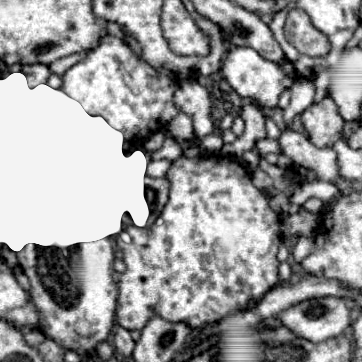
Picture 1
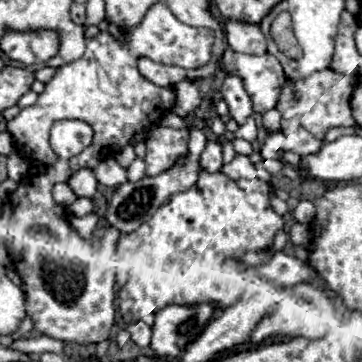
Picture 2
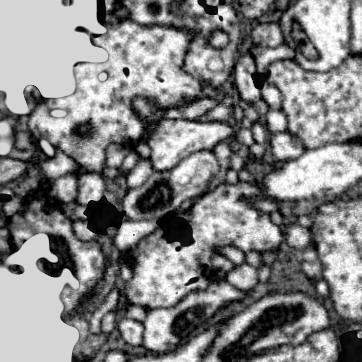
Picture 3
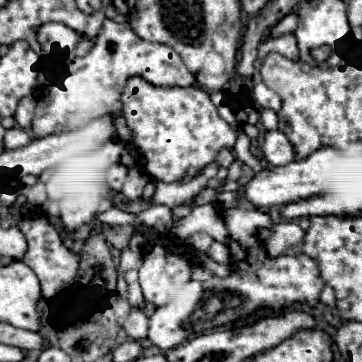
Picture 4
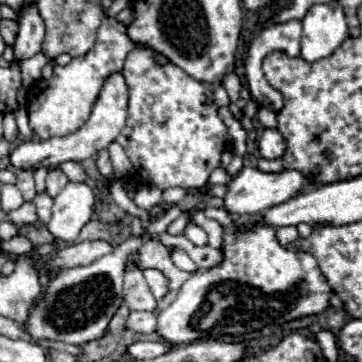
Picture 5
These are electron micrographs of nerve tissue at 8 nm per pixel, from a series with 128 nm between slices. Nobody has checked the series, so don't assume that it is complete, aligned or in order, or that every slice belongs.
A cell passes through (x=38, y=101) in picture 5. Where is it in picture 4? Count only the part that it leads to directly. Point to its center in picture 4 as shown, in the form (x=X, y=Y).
(x=91, y=86)

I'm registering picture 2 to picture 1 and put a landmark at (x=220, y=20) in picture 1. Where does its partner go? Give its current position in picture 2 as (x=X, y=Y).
(x=207, y=25)

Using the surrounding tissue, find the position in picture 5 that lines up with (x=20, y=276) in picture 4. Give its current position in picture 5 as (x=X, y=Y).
(x=20, y=276)

